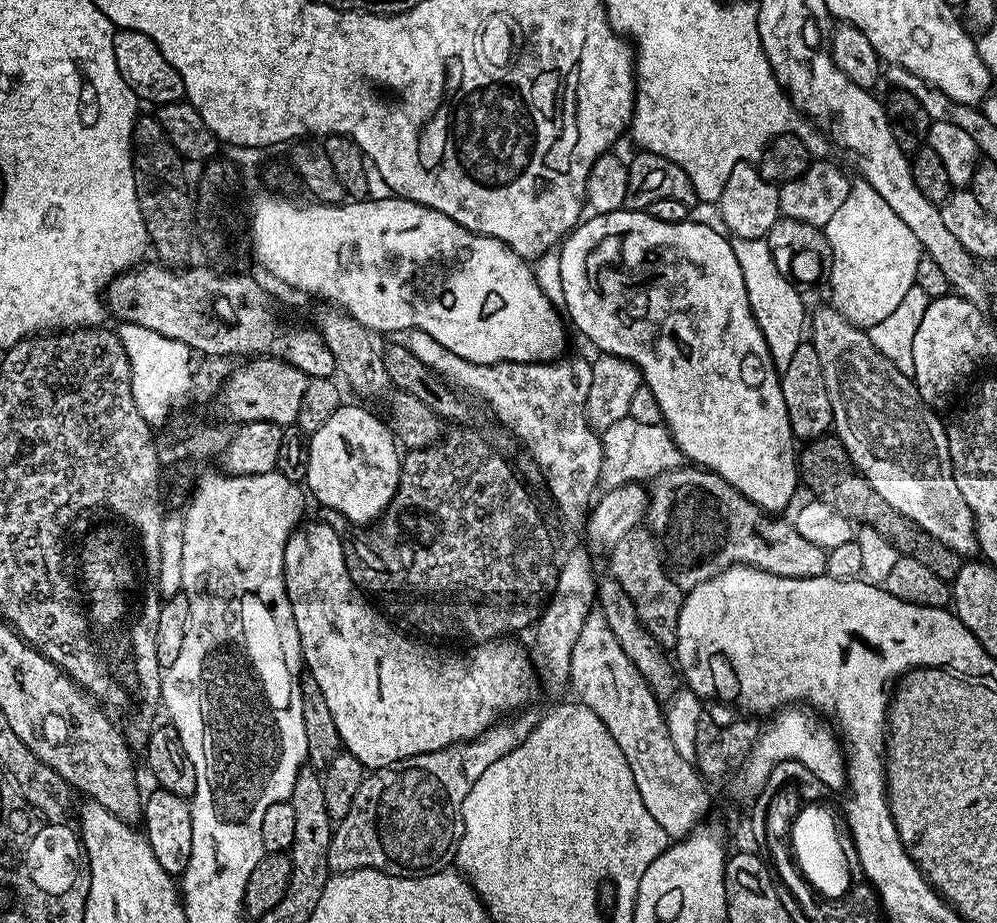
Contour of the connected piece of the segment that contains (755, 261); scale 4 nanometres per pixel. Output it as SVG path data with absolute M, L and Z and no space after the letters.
M767 239L732 240L732 248L736 252L738 262L742 266L742 274L746 282L748 305L762 330L769 338L780 336L780 344L784 347L782 354L785 361L794 358L794 350L802 342L806 332L806 312L804 316L804 300L800 297L801 289L775 264Z

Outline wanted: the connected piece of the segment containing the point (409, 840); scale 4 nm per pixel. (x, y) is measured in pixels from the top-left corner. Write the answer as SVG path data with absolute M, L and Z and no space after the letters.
M524 715L501 719L470 741L451 744L449 748L437 752L418 754L385 768L369 771L362 786L358 786L358 794L354 794L350 814L335 825L328 855L329 869L339 874L359 868L373 868L391 876L428 876L431 872L445 871L456 859L464 833L462 802L473 780L482 778L482 770L486 770L486 766L494 766L498 758L510 754L510 750L519 746L536 729L537 717Z

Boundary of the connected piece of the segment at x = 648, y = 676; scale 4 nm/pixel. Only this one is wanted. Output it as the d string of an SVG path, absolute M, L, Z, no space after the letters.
M611 578L601 579L598 584L598 608L604 613L606 622L610 622L610 630L614 630L614 636L626 650L626 656L634 662L634 666L642 674L642 678L650 686L657 700L661 702L671 701L678 691L678 672L673 661L665 649L646 630L646 626L638 618L634 602L622 590L617 580Z

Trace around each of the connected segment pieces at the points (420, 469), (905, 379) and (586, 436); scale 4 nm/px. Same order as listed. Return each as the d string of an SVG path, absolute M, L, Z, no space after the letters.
M452 426L448 429L437 444L432 444L429 448L413 448L403 453L400 481L394 498L389 502L384 515L375 521L376 533L371 536L368 530L361 531L364 533L357 538L356 545L353 548L351 545L345 551L346 566L357 588L379 601L383 611L401 625L409 624L410 627L417 628L428 636L437 636L440 640L472 640L468 642L499 640L509 637L512 634L510 632L520 632L523 628L531 629L540 619L540 614L555 589L558 575L557 561L552 561L552 536L548 533L548 528L544 525L531 494L524 489L523 482L512 473L511 466L504 461L507 459L471 427Z
M827 307L828 308L818 309L813 316L811 313L810 342L814 346L814 350L818 350L818 362L822 362L822 374L826 378L826 390L830 394L832 423L834 425L835 436L842 442L844 449L848 451L848 457L851 458L852 464L857 472L859 472L860 475L867 480L868 485L886 501L888 507L898 510L906 518L918 522L918 526L922 526L922 530L926 530L934 538L938 538L938 542L950 546L950 550L957 552L961 558L971 557L968 555L970 555L972 551L976 552L978 548L976 520L972 516L970 506L966 506L966 498L962 498L962 490L958 490L958 482L954 478L952 459L950 458L950 450L948 449L948 430L945 421L943 419L940 421L939 418L936 417L937 409L920 397L916 389L916 382L912 379L911 375L902 370L898 370L898 366L894 366L894 362L890 362L890 358L886 358L886 354L882 354L878 350L878 346L874 346L874 342L870 339L865 329L850 323L836 307Z
M417 328L411 329L403 337L402 343L449 385L460 390L465 388L481 396L513 429L508 428L536 451L536 460L544 467L548 488L566 519L580 525L589 519L590 509L598 496L596 487L602 484L600 471L604 445L597 430L591 427L585 416L592 370L588 360L475 364L466 358L458 358L458 354L446 350L446 346L434 342L430 334Z

